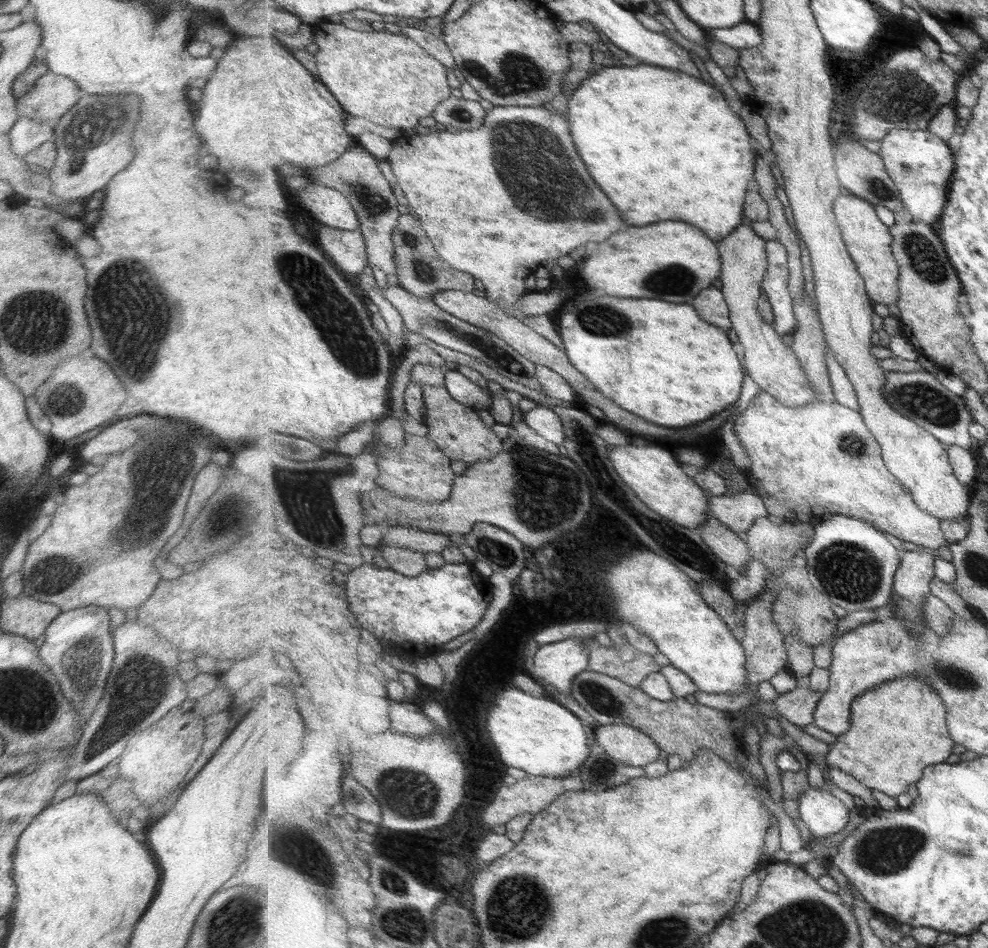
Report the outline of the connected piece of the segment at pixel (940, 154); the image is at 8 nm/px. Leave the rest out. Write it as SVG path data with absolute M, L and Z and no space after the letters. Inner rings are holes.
M896 128L887 133L880 146L880 156L889 176L898 185L903 206L912 221L937 227L949 202L948 191L955 173L955 156L947 141L929 130Z

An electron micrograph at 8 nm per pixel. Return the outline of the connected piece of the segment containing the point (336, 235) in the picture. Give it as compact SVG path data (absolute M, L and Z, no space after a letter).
M324 225L317 239L341 273L357 276L369 263L367 243L360 229L349 232Z

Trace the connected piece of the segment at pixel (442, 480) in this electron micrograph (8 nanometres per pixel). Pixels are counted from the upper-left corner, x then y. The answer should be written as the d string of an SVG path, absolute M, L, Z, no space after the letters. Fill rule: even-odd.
M407 433L405 444L399 448L393 448L382 442L372 444L369 448L376 456L379 467L378 486L388 490L393 496L401 496L407 500L422 500L422 502L443 502L451 498L454 491L456 476L449 467L449 458L443 449L433 441L428 435L417 436Z

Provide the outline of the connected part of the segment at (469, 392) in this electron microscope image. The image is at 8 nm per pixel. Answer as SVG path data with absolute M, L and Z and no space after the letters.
M457 368L445 370L445 373L445 386L455 400L469 408L491 410L493 398L487 391L484 391L484 388L479 386L479 383L475 384L475 381L467 378Z

